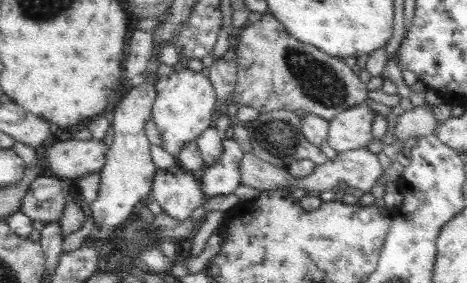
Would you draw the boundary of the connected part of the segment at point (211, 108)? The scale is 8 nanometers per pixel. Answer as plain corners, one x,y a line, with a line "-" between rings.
188,68
166,75
157,89
158,95
152,110
152,119
161,131
164,140
163,149
177,160
185,144
196,141
214,124
217,115
216,90
211,79
202,71
195,72

